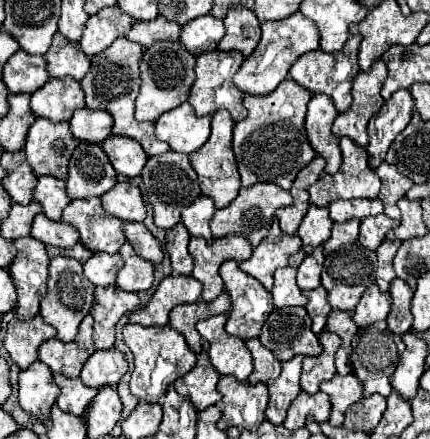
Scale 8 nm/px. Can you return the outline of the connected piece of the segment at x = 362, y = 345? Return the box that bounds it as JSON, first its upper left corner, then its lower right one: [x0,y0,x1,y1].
[350,326,404,398]

